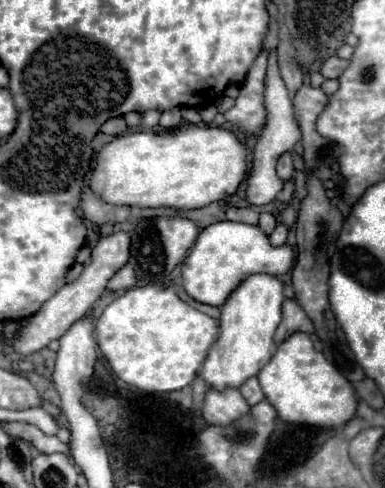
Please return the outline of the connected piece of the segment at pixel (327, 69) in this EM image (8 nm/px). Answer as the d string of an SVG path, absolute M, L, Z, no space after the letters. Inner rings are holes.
M329 56L327 60L321 62L319 72L321 72L323 78L339 78L341 72L347 68L347 64L349 64L347 60L341 60L341 58L337 58L337 56Z

